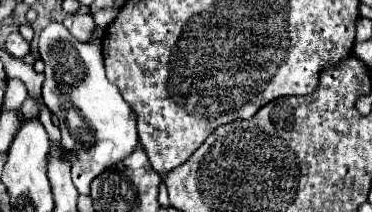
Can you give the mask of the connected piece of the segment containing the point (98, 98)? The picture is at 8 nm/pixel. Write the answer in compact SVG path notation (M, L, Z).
M51 21L39 35L39 53L45 63L45 81L43 81L41 95L45 99L45 105L51 109L51 113L57 115L57 119L59 119L59 129L63 135L61 145L65 149L77 151L77 155L79 155L77 163L71 167L75 187L81 195L89 195L91 181L107 165L115 165L115 161L127 157L127 153L133 153L133 149L139 145L137 121L135 121L127 101L123 101L123 95L119 93L119 89L105 77L101 43L81 43L69 33L69 29L63 23Z

